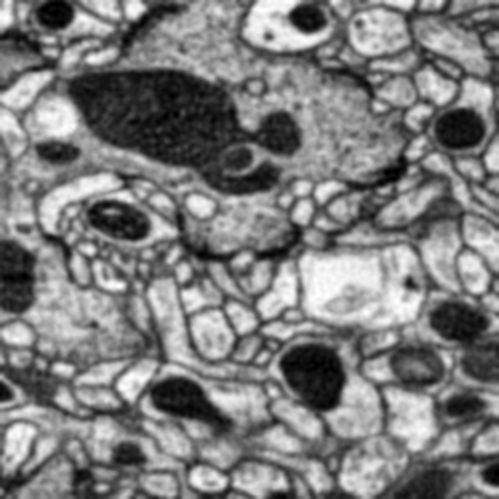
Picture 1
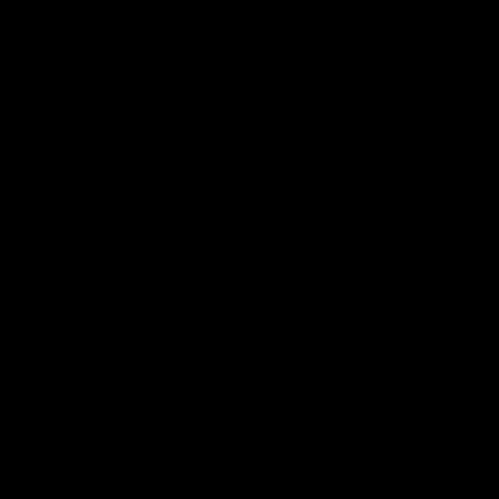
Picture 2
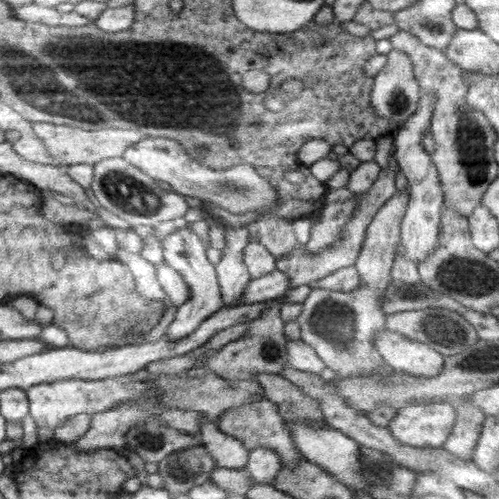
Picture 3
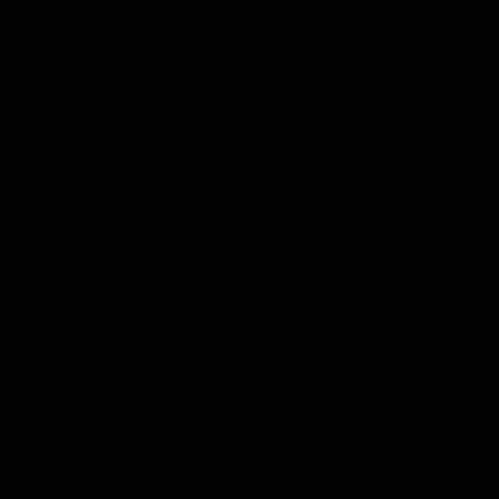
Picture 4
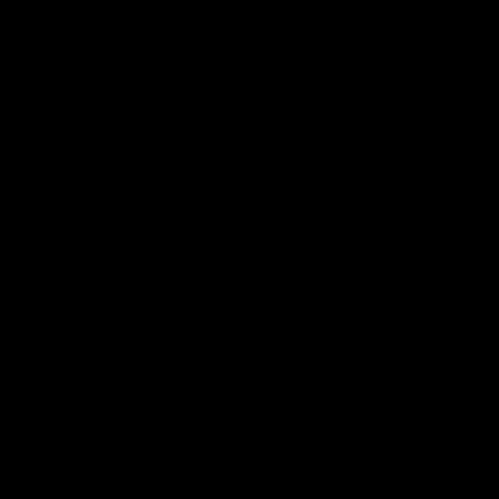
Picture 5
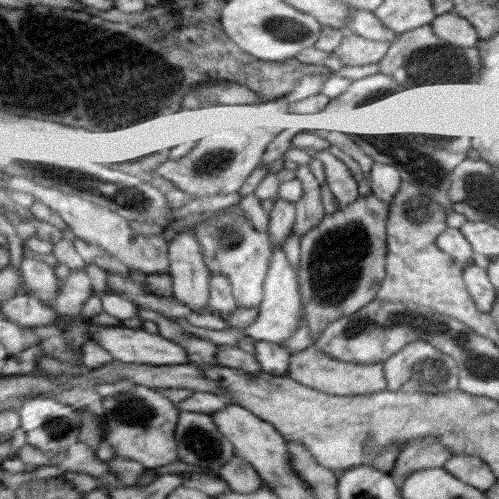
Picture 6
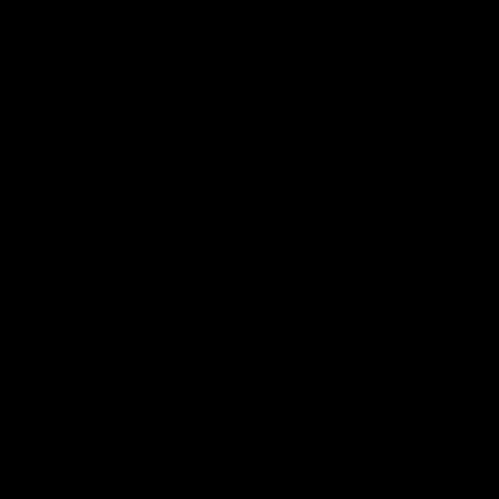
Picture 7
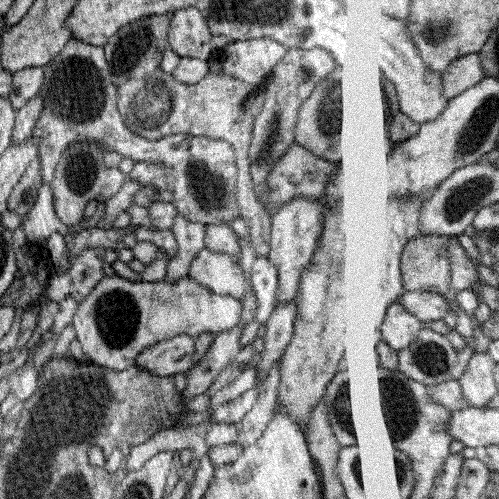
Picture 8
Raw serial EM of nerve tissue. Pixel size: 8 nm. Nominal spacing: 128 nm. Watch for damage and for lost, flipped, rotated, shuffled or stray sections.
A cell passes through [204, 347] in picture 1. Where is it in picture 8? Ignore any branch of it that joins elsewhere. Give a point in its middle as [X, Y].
[174, 354]

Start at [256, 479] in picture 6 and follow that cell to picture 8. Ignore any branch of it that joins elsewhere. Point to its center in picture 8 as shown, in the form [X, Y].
[428, 305]

